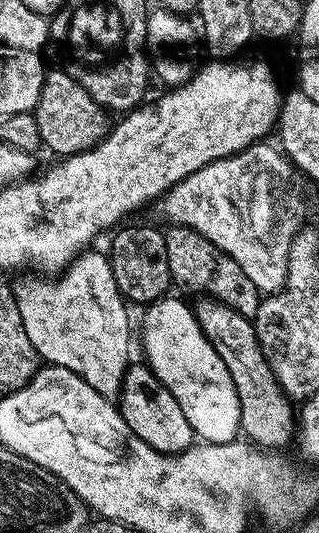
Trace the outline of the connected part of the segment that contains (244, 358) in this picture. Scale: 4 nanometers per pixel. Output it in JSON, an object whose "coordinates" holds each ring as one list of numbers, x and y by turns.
{"coordinates":[[201,299,198,305,192,306,192,311,199,327,205,332,205,337,215,347,219,357,223,359,235,383,235,395,239,395,239,411,241,412,240,432,250,442,261,447,285,445,292,437,294,439,294,402,281,389,280,383,272,373,259,339,256,337,252,320,244,317,239,311,226,305,216,304,209,299]]}

